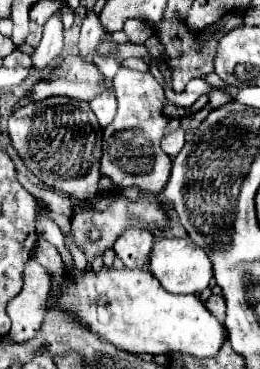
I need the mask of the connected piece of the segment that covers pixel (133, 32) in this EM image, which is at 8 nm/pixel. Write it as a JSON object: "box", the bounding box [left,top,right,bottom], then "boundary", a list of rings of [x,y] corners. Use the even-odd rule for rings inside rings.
{"box":[123,19,151,45],"boundary":[[[127,19],[125,25],[123,25],[123,31],[127,33],[129,41],[131,43],[137,43],[137,45],[145,43],[151,37],[151,29],[141,19]]]}

